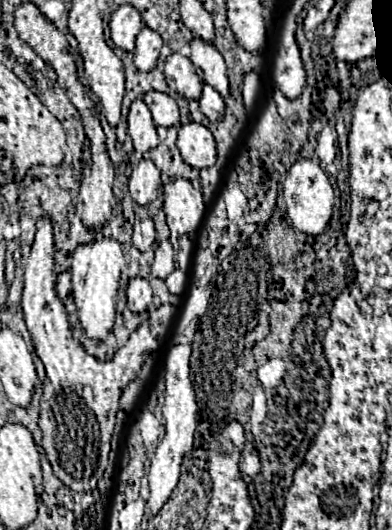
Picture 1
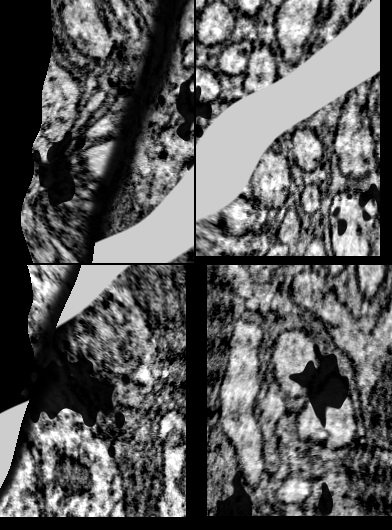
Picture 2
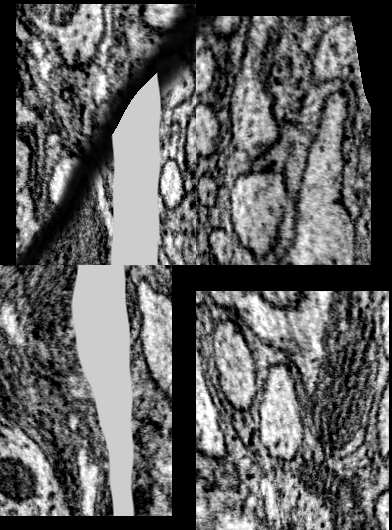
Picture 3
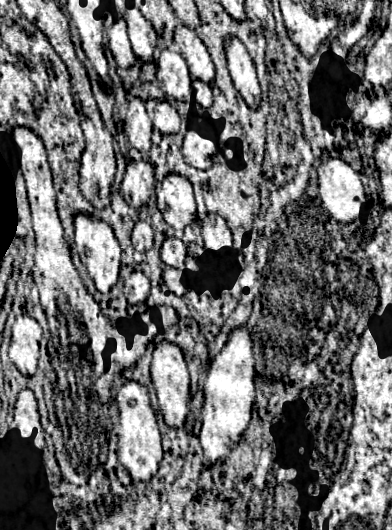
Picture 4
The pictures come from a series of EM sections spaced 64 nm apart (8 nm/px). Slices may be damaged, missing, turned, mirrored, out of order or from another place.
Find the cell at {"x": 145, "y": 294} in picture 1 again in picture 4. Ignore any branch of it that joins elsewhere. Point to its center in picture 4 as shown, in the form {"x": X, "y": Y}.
{"x": 137, "y": 288}

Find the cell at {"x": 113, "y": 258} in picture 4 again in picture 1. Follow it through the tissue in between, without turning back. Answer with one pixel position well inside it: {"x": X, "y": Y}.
{"x": 97, "y": 267}

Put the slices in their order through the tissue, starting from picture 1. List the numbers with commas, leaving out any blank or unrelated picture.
1, 2, 3, 4

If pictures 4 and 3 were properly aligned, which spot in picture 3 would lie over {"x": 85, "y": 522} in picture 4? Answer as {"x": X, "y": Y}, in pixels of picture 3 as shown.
{"x": 337, "y": 488}

